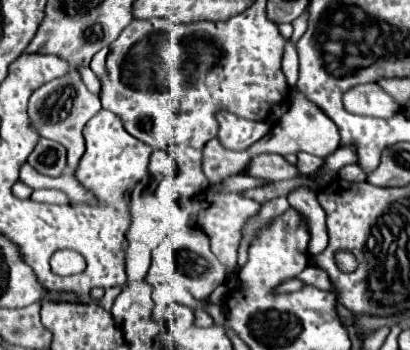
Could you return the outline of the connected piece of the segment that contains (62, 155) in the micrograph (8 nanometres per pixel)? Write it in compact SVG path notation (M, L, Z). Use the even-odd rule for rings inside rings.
M42 138L28 156L28 164L40 174L60 176L66 168L66 148L54 140Z

